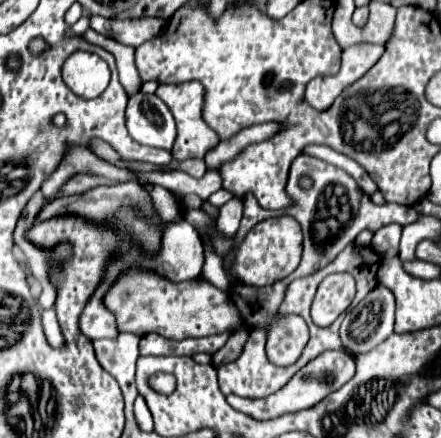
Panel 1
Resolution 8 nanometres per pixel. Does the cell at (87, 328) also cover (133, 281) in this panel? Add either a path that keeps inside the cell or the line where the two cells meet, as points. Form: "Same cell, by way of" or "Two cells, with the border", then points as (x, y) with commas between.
Two cells, with the border (109, 291), (105, 297), (106, 308), (108, 310), (111, 310), (116, 315), (119, 333)

